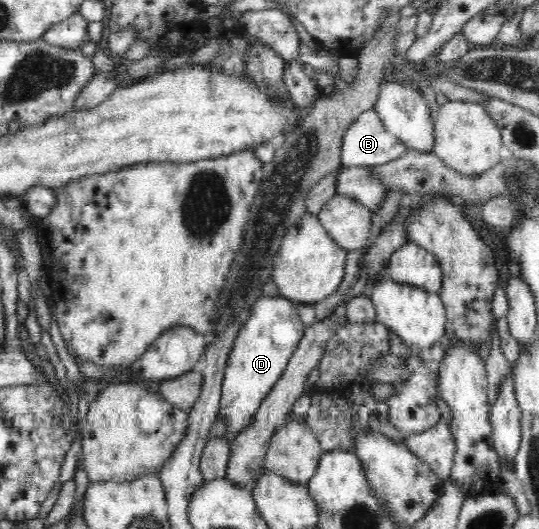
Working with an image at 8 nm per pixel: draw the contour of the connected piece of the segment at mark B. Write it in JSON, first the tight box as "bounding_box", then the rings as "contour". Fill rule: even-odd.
{"bounding_box":[340,109,407,167],"contour":[[[374,109],[365,110],[349,125],[342,141],[340,162],[347,167],[355,165],[380,166],[399,159],[407,145],[389,133]]]}

